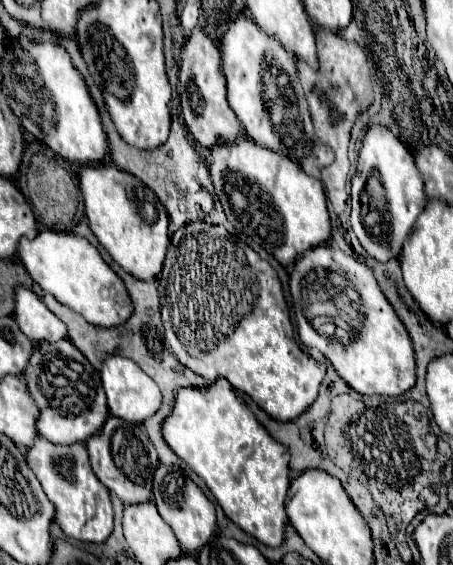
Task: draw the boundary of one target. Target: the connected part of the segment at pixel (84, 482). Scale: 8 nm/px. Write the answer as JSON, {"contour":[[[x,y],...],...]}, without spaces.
{"contour":[[[38,436],[34,446],[28,448],[26,460],[40,480],[46,496],[56,506],[56,524],[64,530],[64,534],[80,542],[106,542],[114,528],[114,510],[108,488],[104,488],[104,484],[94,476],[90,468],[86,446],[80,442],[74,446],[56,446]]]}

